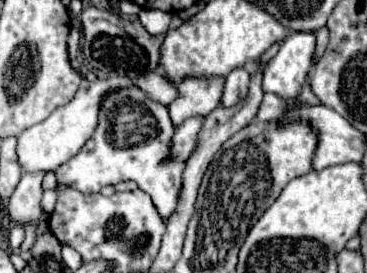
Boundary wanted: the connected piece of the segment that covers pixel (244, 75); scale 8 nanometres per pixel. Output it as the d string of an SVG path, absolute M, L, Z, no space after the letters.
M233 69L223 85L223 97L221 105L231 107L237 105L249 91L249 73L245 69Z

